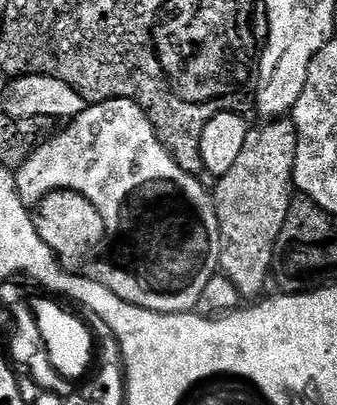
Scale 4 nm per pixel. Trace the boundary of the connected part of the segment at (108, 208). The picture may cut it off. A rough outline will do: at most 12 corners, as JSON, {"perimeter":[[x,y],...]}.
{"perimeter":[[123,97],[16,170],[22,202],[84,195],[104,284],[189,313],[219,272],[211,190]]}

